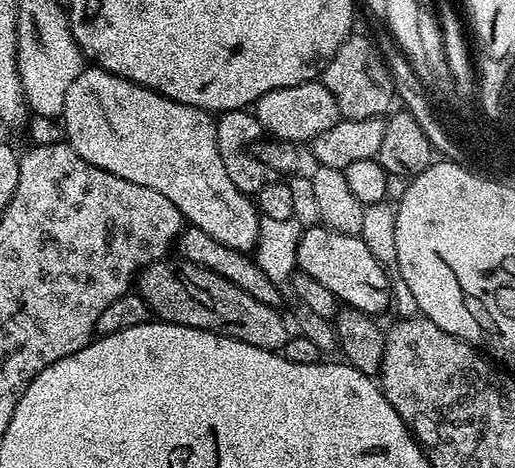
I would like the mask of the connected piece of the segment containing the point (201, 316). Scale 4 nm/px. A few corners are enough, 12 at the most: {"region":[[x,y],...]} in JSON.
{"region":[[191,261],[136,278],[170,325],[280,351],[279,310]]}

